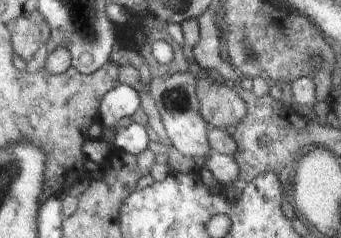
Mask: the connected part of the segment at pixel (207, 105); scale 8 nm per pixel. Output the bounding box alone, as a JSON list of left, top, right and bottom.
[196,79,248,129]

